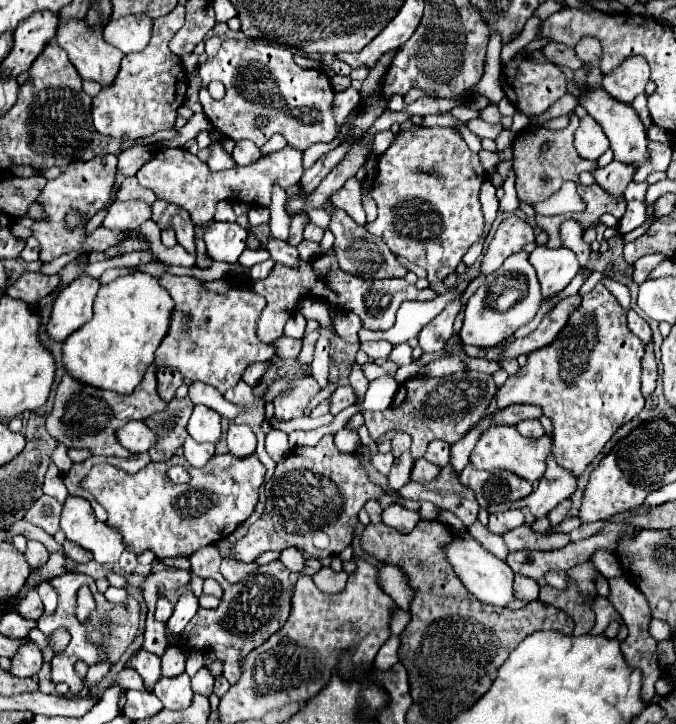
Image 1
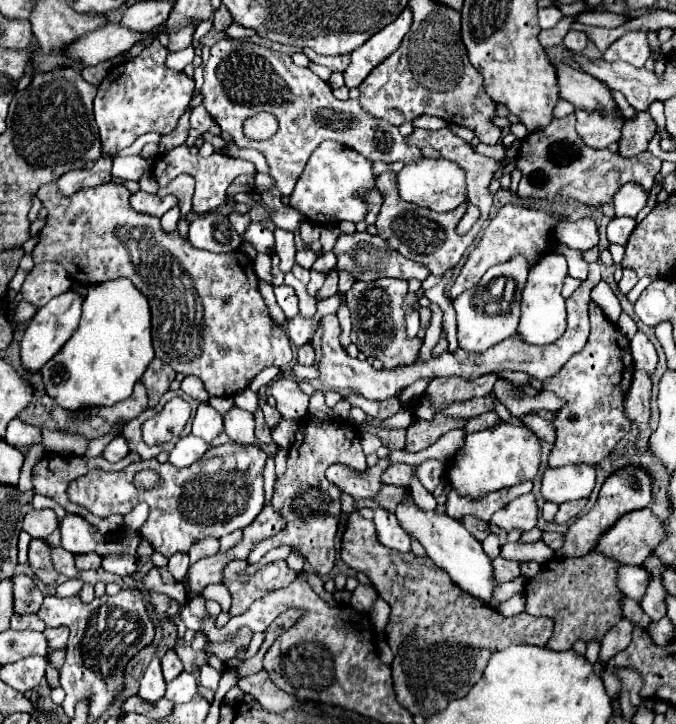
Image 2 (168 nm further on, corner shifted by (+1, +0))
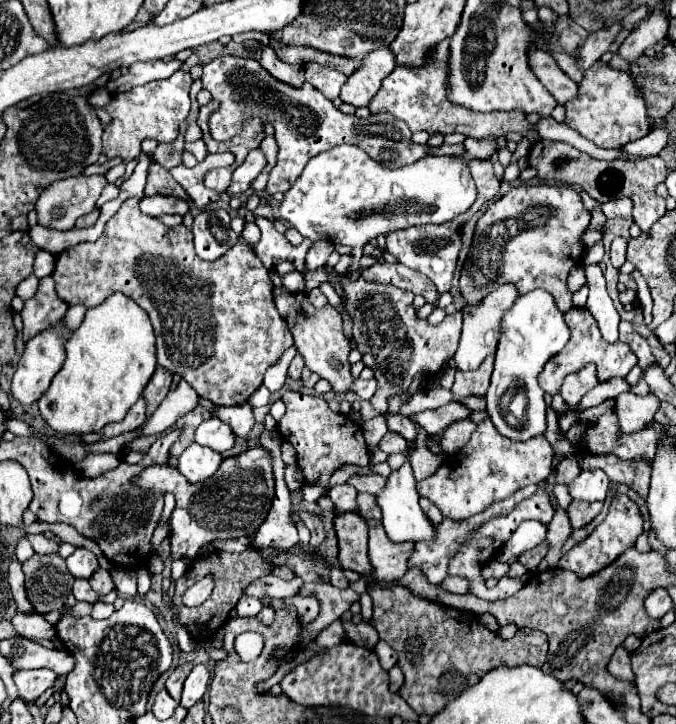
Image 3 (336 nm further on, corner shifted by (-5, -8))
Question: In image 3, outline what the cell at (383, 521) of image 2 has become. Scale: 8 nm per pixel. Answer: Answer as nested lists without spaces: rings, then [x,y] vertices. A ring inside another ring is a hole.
[[[380,524],[376,528],[370,528],[368,552],[370,564],[374,566],[374,576],[384,582],[394,582],[406,574],[410,552],[414,552],[414,544],[392,542]]]

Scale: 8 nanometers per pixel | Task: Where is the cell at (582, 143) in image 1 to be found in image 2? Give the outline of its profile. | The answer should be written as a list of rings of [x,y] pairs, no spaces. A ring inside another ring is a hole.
[[[574,110],[574,114],[578,118],[576,132],[590,148],[608,148],[612,142],[620,140],[620,130],[626,122],[626,116],[620,110],[612,114],[602,110]]]

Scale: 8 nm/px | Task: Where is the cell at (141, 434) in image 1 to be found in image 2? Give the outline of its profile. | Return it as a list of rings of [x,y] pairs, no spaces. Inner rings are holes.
[[[116,436],[104,450],[102,450],[102,458],[106,458],[108,462],[118,462],[128,454],[128,442],[122,436]]]

